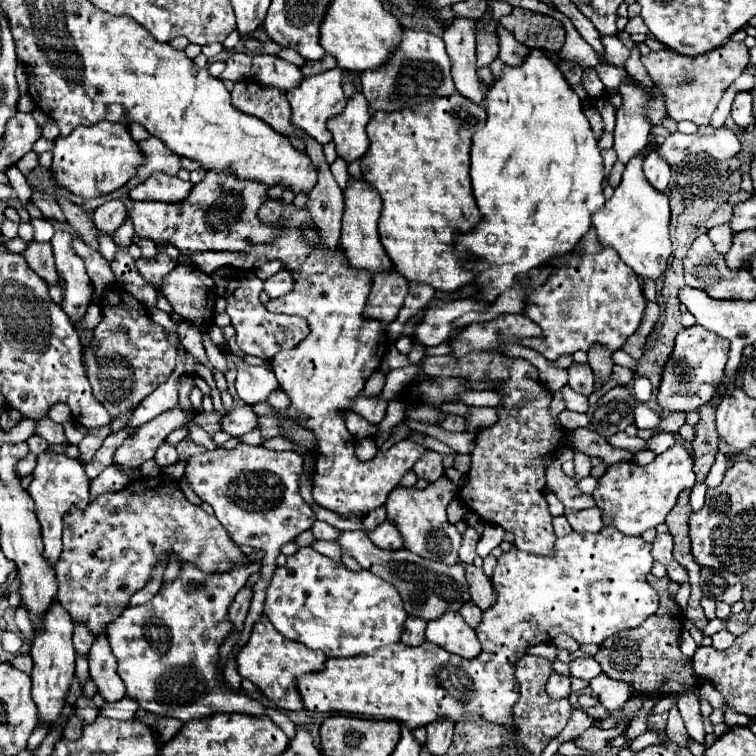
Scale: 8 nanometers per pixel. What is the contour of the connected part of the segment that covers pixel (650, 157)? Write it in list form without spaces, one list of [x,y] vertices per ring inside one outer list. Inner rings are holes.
[[[651,150],[647,156],[645,156],[645,162],[643,162],[643,174],[647,178],[647,182],[659,190],[659,192],[665,192],[667,184],[669,184],[669,176],[671,176],[671,168],[667,166],[665,160],[659,158],[659,154],[655,150]]]

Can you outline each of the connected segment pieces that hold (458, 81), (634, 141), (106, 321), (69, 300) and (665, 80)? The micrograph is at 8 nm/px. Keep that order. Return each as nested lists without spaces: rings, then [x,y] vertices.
[[[455,18],[455,22],[445,30],[443,40],[447,46],[449,60],[453,62],[453,82],[455,88],[469,100],[485,104],[487,84],[477,76],[475,70],[475,20]]]
[[[623,84],[619,88],[623,96],[623,106],[617,110],[617,124],[615,124],[615,150],[623,164],[631,158],[639,156],[649,144],[649,122],[643,116],[647,106],[647,94],[643,88],[633,84]]]
[[[111,290],[103,300],[103,320],[95,328],[93,346],[85,350],[83,362],[95,398],[107,408],[111,420],[133,412],[175,370],[177,350],[167,342],[163,328],[149,318],[141,302],[123,290]]]
[[[65,230],[55,232],[51,244],[53,244],[55,266],[57,266],[57,274],[61,278],[61,290],[63,290],[61,308],[65,310],[65,314],[73,324],[79,324],[87,312],[87,306],[91,304],[91,296],[93,296],[91,280],[85,272],[83,260],[71,248],[69,232]]]
[[[729,40],[727,44],[719,46],[717,50],[705,52],[701,56],[681,56],[675,50],[661,50],[661,52],[649,52],[647,56],[641,56],[641,62],[649,76],[653,78],[655,84],[659,84],[665,92],[665,102],[667,102],[667,114],[681,122],[689,120],[695,122],[697,126],[709,124],[713,110],[717,108],[723,92],[731,86],[733,80],[741,76],[741,72],[749,64],[749,54],[747,46],[743,42],[733,42]]]

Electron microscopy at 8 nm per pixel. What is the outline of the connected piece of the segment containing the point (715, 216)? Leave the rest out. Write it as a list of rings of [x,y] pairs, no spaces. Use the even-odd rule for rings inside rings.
[[[721,204],[721,206],[711,214],[711,218],[707,220],[707,228],[713,228],[713,226],[717,226],[717,224],[725,224],[725,222],[729,222],[731,216],[733,216],[733,208],[731,208],[729,204]]]

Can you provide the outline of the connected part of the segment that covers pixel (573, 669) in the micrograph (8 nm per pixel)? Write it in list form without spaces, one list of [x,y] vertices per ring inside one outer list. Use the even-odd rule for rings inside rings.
[[[583,656],[583,658],[575,658],[569,662],[569,672],[573,678],[593,680],[597,674],[601,674],[601,666],[595,662],[595,658]]]

